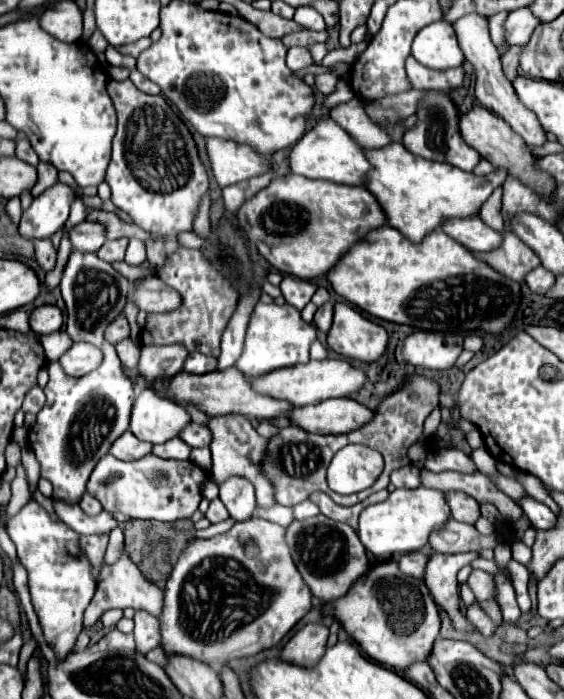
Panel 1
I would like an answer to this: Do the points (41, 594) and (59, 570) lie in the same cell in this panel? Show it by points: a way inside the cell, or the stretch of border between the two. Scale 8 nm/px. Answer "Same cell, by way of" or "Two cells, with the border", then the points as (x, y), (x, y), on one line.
Same cell, by way of (35, 589)

